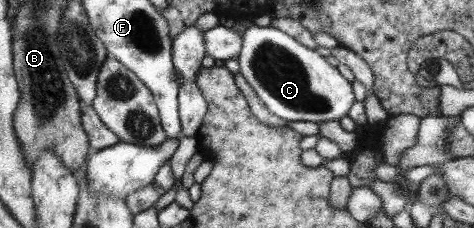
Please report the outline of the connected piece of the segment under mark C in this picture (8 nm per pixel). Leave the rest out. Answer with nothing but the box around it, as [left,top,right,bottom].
[236,23,355,123]

